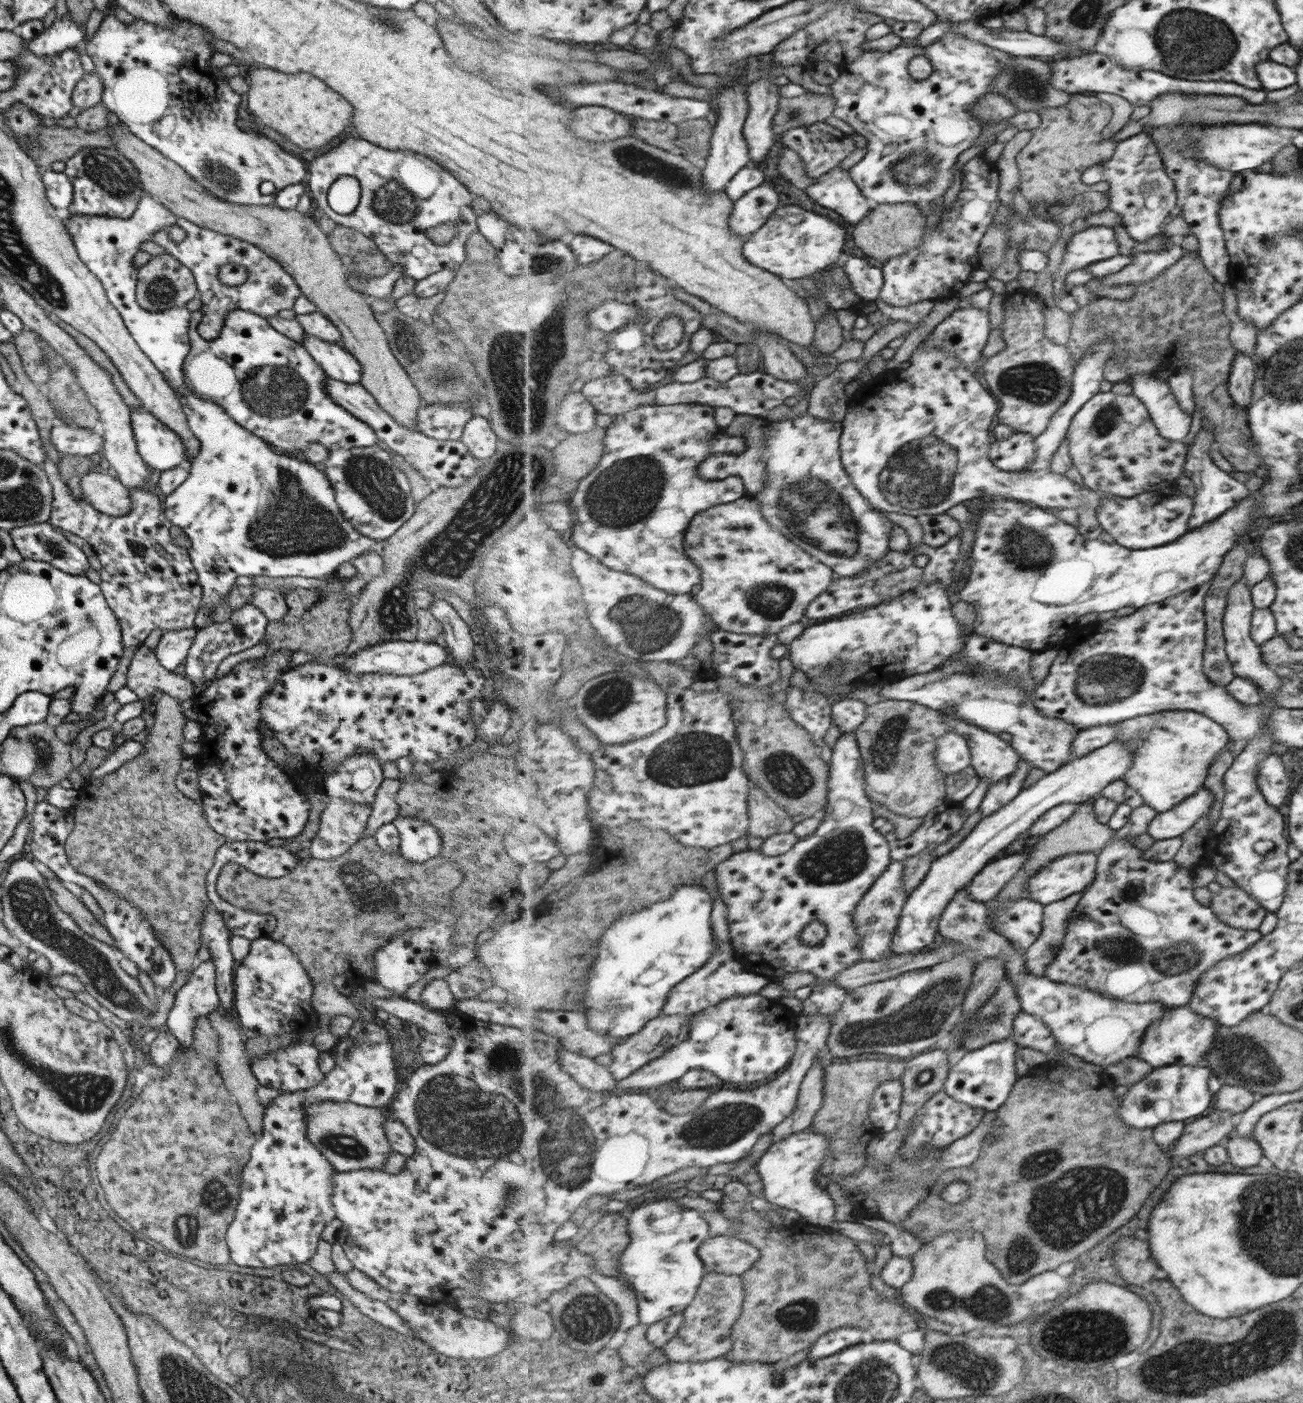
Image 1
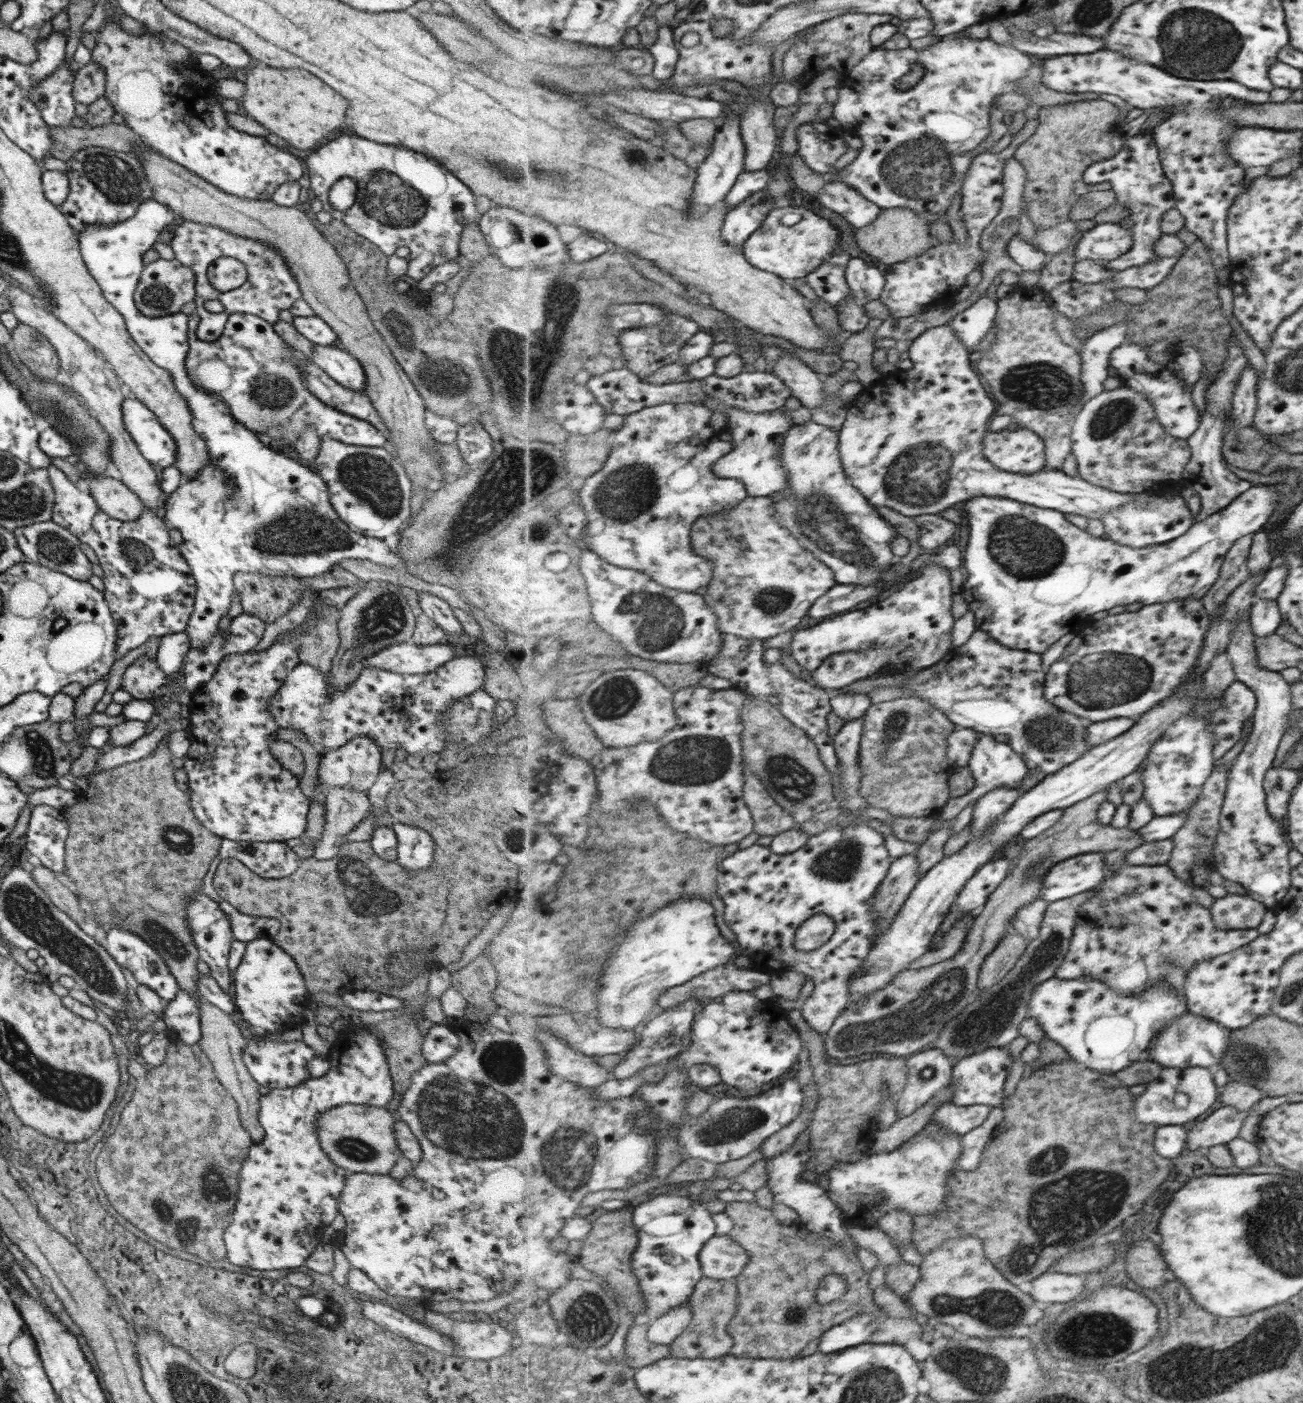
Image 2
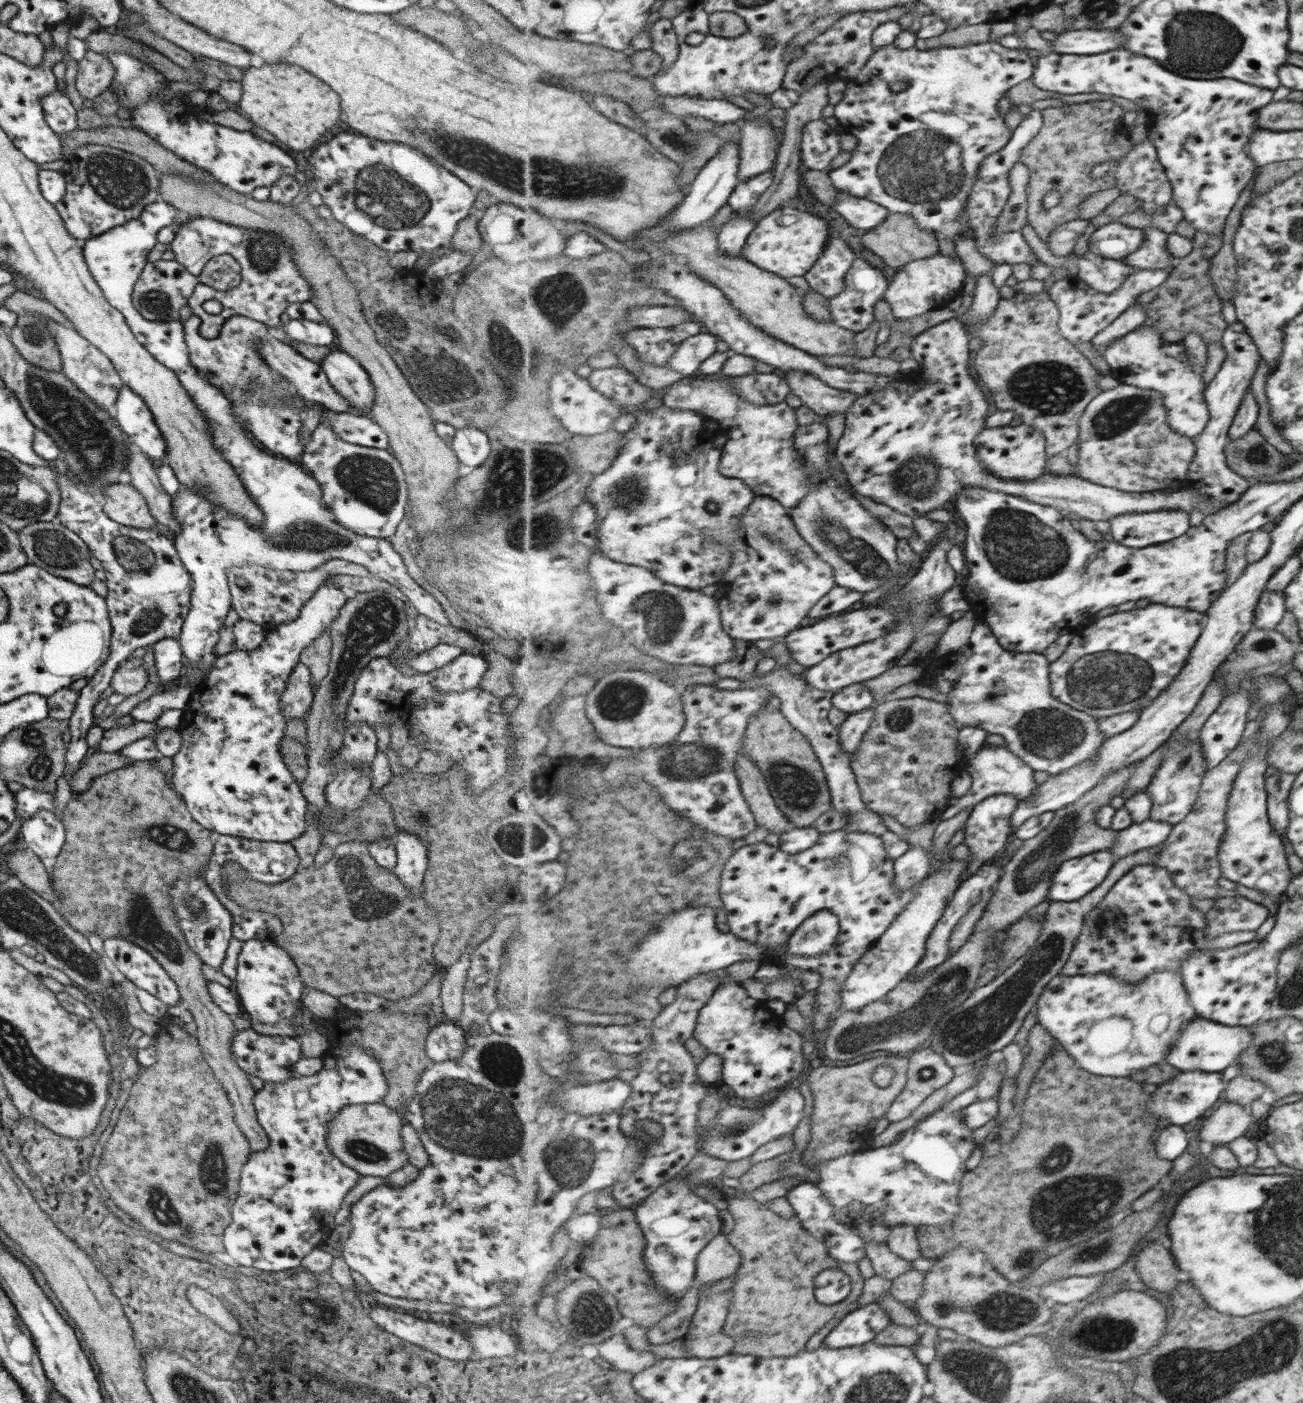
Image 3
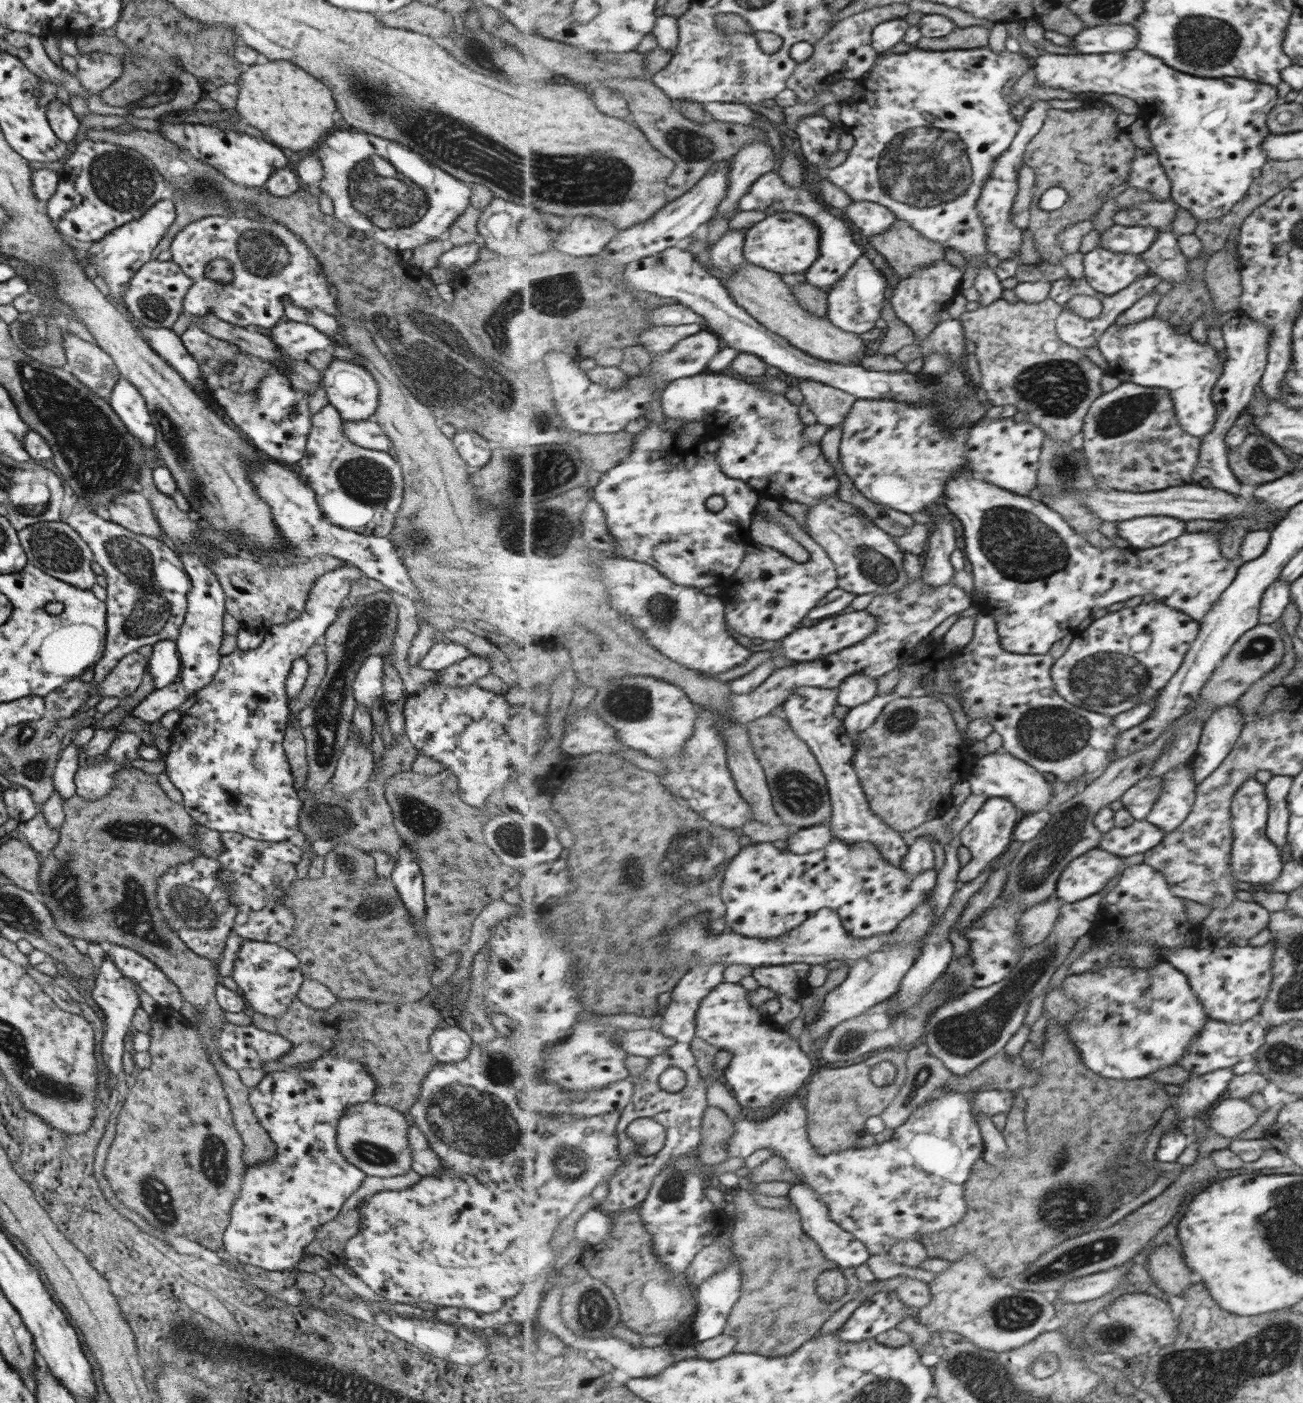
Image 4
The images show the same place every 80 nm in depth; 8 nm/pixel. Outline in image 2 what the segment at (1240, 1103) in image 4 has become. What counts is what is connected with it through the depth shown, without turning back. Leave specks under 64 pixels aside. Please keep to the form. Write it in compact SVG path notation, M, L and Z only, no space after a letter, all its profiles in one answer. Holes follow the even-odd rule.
M1221 1105L1216 1111L1211 1111L1207 1118L1196 1122L1187 1133L1187 1150L1209 1148L1215 1145L1225 1145L1226 1141L1237 1137L1246 1111L1239 1111L1233 1106Z

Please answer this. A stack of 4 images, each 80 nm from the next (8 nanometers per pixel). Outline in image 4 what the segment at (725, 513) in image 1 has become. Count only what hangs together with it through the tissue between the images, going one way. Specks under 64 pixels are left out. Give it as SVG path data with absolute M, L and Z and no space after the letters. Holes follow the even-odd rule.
M762 495L756 509L762 510L762 514L773 523L787 527L789 535L810 552L809 560L797 562L772 546L752 540L749 542L750 550L745 561L738 568L737 574L722 585L724 591L718 596L726 606L726 622L734 631L748 638L776 641L789 637L805 624L803 620L806 620L811 610L832 590L838 588L839 573L834 559L827 551L805 530L801 530L793 516L781 510L779 499Z

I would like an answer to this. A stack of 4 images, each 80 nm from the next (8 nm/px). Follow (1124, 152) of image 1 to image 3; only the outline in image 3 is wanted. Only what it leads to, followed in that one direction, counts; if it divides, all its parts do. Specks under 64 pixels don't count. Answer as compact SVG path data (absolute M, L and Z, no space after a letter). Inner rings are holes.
M1143 140L1140 143L1134 143L1133 148L1120 161L1105 161L1098 164L1093 170L1093 178L1106 178L1114 176L1117 179L1117 189L1123 195L1134 196L1142 202L1142 208L1147 212L1167 206L1174 200L1174 188L1171 185L1170 178L1166 173L1166 167L1158 157L1158 148L1153 145L1151 140ZM1153 225L1145 227L1145 240L1134 253L1128 254L1122 261L1137 269L1171 269L1173 270L1182 261L1174 258L1167 252L1167 238L1169 233Z

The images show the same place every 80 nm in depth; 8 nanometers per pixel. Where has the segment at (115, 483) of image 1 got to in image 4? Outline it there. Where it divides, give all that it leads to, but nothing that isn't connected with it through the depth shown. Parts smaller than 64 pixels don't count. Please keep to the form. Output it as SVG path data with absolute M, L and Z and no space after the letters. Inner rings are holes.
M139 489L120 492L116 497L113 497L107 504L104 512L105 517L114 524L121 526L123 529L129 530L133 534L139 534L151 538L162 538L161 527L155 521L149 501L140 493Z

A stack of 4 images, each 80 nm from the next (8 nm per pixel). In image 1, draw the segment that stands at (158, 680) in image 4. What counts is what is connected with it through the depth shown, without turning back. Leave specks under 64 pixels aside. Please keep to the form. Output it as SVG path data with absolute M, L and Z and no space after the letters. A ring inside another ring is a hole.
M193 627L163 632L154 648L157 663L167 671L174 671L184 661L194 633Z

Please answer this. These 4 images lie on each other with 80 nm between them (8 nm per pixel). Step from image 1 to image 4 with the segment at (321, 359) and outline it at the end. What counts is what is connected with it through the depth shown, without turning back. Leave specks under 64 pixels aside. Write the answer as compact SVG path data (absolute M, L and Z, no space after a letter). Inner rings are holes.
M332 357L322 373L322 386L328 404L337 410L342 421L361 422L361 420L373 420L373 414L377 410L379 400L377 387L370 373L353 361L335 357Z

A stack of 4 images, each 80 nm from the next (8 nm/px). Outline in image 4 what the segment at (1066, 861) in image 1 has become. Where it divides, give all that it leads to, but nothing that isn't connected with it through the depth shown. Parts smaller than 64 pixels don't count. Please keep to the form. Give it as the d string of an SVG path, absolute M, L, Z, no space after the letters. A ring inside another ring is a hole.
M1097 848L1075 859L1059 878L1057 898L1064 903L1086 901L1109 889L1126 868L1126 860L1105 849Z

